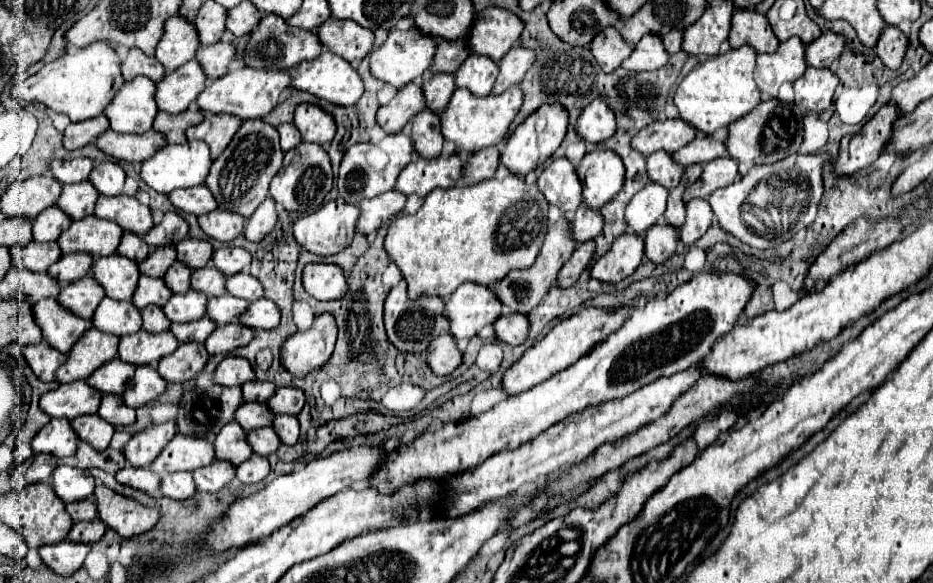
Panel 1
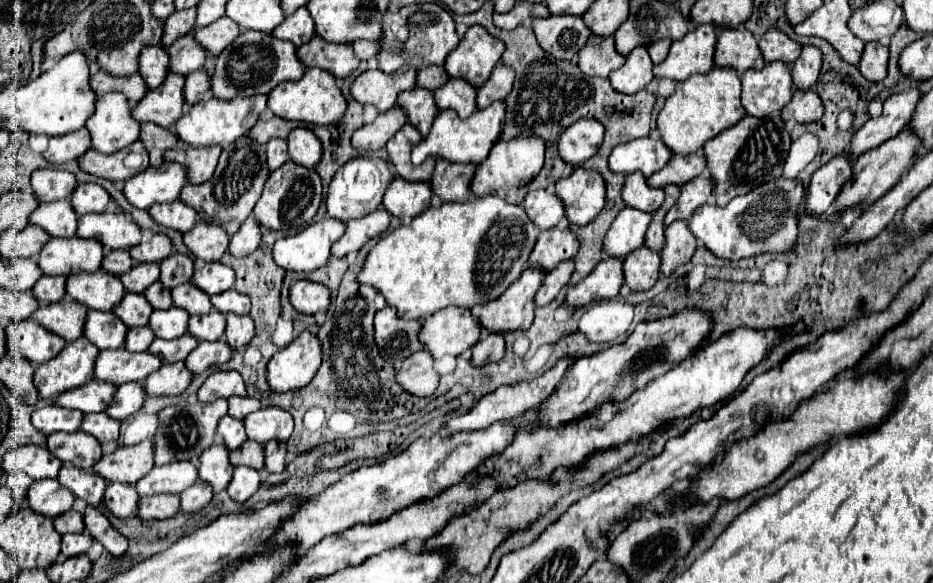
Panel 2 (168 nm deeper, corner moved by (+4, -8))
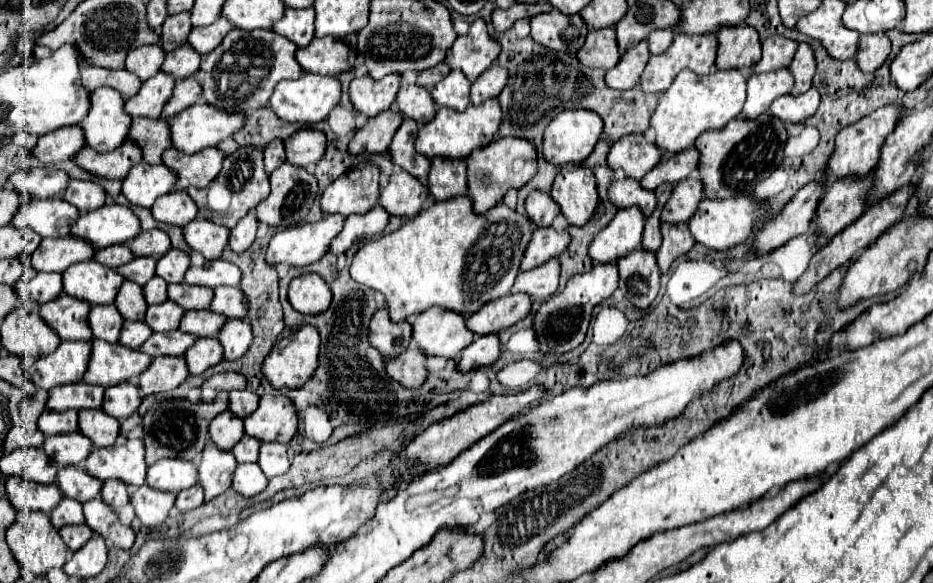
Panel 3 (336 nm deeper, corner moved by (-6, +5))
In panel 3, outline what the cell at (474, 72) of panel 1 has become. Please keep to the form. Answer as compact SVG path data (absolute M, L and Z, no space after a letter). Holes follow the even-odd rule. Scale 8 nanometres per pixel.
M451 71L439 85L431 89L431 95L437 103L437 107L453 107L457 111L463 111L469 107L469 89L471 81L463 71Z

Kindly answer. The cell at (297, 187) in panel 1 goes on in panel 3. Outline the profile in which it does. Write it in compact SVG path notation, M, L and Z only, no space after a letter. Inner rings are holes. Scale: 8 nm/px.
M285 161L269 175L269 181L271 181L271 193L255 209L259 221L273 225L273 227L293 227L299 221L303 221L319 195L317 177L311 175L305 167L297 167L297 165L291 165Z

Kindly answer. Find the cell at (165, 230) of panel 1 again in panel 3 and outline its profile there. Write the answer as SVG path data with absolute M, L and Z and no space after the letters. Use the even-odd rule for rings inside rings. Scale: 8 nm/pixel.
M151 229L151 231L143 231L139 233L133 241L129 241L131 251L135 253L135 257L163 257L169 249L171 249L171 239L165 231L161 229Z

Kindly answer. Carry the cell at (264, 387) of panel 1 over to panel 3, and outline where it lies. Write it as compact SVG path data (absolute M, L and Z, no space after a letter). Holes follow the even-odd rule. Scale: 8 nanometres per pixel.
M247 389L229 393L229 409L239 417L251 415L257 409L257 403L259 403L259 397Z

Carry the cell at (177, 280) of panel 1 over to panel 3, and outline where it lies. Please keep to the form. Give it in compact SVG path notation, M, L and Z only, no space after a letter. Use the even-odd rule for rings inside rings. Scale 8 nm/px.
M155 275L155 277L143 287L143 295L145 295L145 299L147 299L149 305L167 301L167 281L163 281L163 277L157 277L157 275Z

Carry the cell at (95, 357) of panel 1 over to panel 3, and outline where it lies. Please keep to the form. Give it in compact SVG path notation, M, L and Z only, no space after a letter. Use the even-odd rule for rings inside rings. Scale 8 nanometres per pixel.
M63 341L55 353L41 357L35 361L29 379L43 389L51 389L57 385L67 385L67 383L75 383L83 379L83 373L87 371L87 361L91 359L91 343L93 341Z

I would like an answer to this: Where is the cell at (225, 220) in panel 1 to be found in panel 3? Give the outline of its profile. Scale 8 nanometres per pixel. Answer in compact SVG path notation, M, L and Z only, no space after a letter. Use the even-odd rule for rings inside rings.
M195 219L191 221L185 229L185 241L199 251L205 259L219 259L227 241L229 241L229 229L225 229L223 225L217 225L213 221L207 219Z

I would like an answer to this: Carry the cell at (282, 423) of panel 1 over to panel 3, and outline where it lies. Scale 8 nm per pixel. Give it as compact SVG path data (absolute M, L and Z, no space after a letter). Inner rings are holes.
M265 443L261 445L259 449L259 467L263 469L263 473L267 475L267 479L271 477L277 477L277 475L283 475L287 473L289 469L289 447L283 445L283 443Z

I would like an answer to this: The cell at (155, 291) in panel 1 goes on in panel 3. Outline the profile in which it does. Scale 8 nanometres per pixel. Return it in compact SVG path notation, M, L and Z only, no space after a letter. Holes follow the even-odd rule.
M123 281L117 293L117 299L115 299L115 307L129 321L143 321L147 313L147 301L143 297L143 287L133 281Z

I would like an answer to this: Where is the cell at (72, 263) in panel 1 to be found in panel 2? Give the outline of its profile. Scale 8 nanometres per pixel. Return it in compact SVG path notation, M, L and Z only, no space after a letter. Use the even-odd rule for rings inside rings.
M41 276L33 286L33 296L41 304L59 302L65 296L65 276Z

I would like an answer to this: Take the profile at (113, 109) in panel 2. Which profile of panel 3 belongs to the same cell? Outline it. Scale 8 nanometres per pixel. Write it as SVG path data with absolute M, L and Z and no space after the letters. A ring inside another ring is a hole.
M99 87L91 93L91 113L81 123L85 143L95 151L117 149L127 139L131 121L123 95L113 87Z

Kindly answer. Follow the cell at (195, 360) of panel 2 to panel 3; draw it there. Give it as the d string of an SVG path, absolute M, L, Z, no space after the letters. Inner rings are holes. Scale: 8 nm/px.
M211 337L197 339L195 345L191 349L187 349L185 359L187 359L187 365L191 369L191 375L199 375L207 367L217 365L223 359L223 345Z

